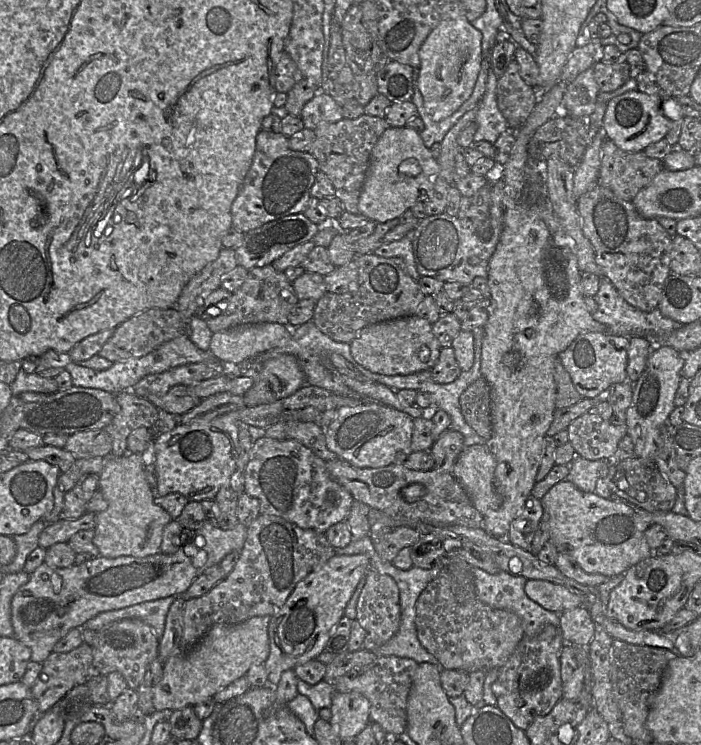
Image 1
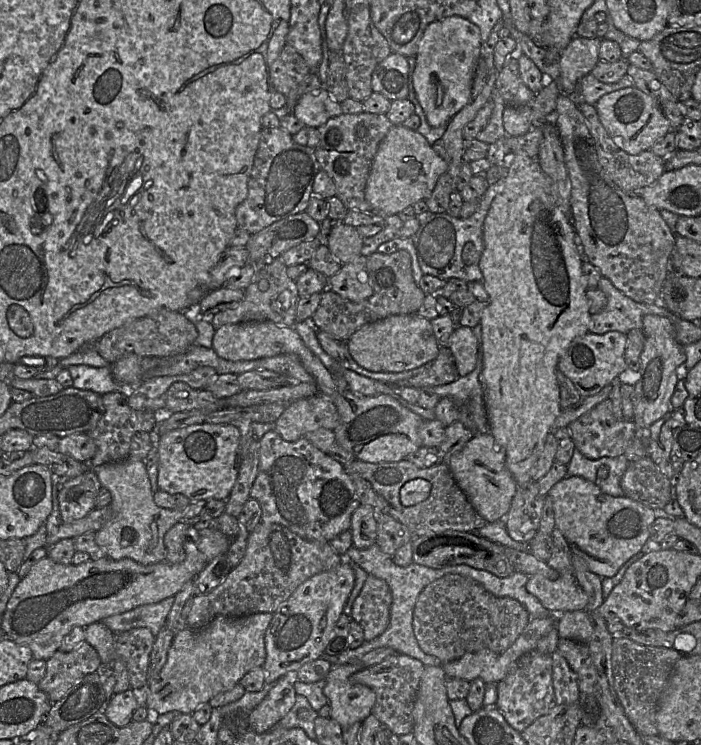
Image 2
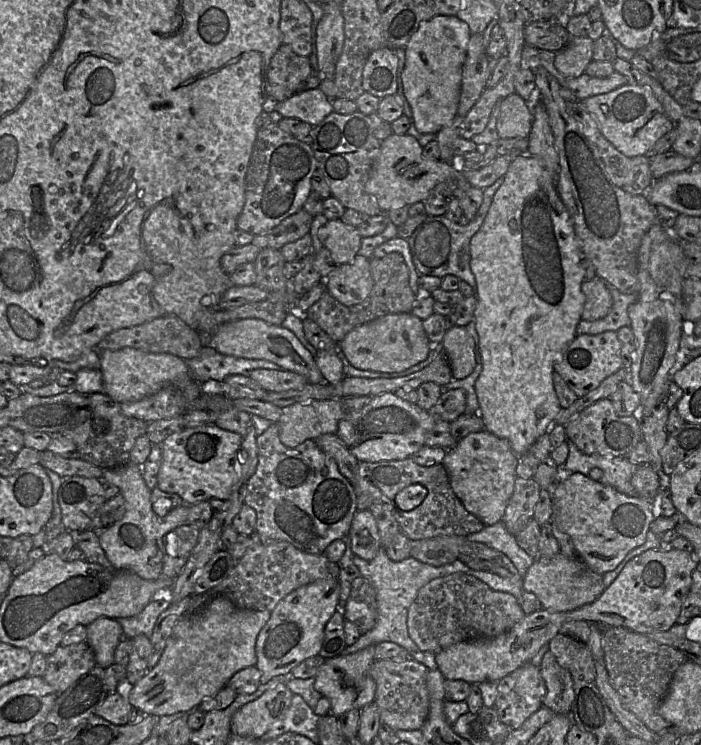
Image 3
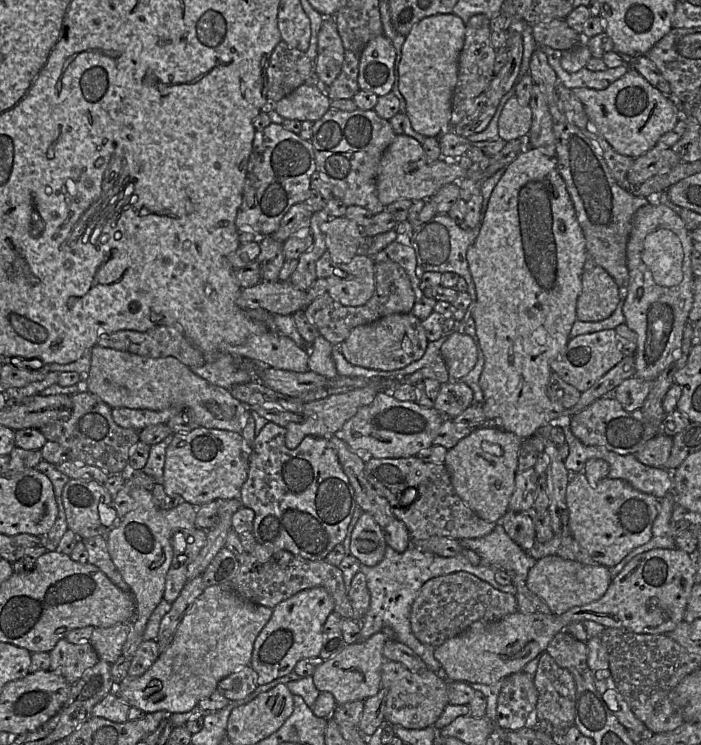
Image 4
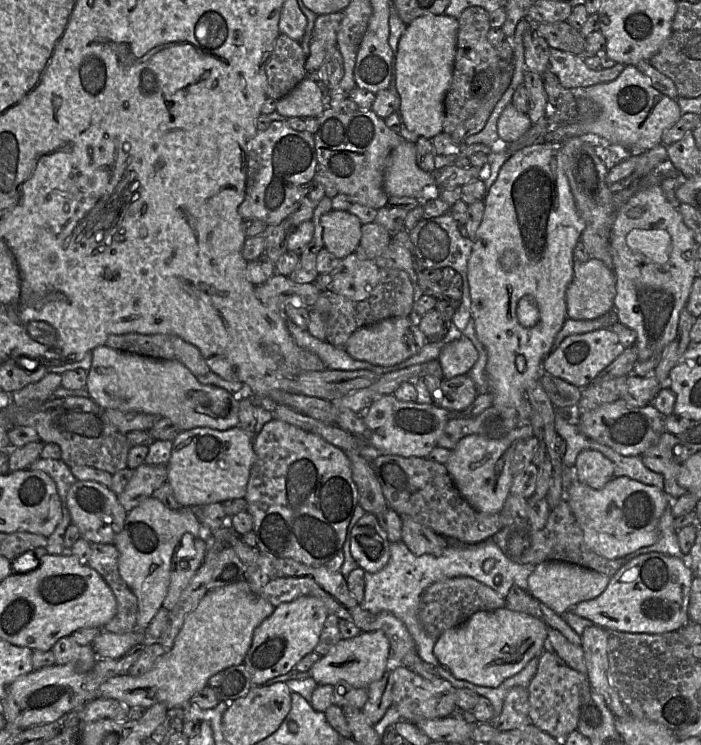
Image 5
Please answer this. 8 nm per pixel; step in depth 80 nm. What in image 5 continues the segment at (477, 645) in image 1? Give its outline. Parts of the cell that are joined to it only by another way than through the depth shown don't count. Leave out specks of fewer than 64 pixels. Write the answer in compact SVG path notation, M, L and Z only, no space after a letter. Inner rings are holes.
M467 576L444 579L433 583L421 594L418 607L418 619L423 630L432 638L438 638L443 632L457 627L478 611L493 611L505 608L505 598L492 588Z

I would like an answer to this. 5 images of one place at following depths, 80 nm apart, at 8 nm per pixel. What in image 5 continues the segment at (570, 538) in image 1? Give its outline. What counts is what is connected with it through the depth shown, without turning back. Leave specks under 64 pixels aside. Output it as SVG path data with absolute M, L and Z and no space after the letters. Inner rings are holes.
M613 477L602 489L593 489L577 480L566 491L568 505L583 533L585 545L606 559L623 558L639 548L650 546L658 540L658 522L672 502L663 490L642 484L628 477Z

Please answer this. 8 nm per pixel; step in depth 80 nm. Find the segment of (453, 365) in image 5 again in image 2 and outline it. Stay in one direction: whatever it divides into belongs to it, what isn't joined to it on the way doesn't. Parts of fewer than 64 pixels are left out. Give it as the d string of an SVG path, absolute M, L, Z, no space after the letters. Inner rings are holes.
M457 326L449 337L447 346L453 353L458 375L465 376L476 367L477 339L472 328Z

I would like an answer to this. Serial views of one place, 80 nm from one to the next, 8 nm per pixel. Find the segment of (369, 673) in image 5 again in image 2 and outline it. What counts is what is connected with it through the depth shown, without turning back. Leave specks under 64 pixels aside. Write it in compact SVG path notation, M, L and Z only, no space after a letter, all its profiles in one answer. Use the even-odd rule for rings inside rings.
M333 665L325 678L323 692L331 707L330 718L338 722L342 729L363 722L372 713L376 701L371 688L351 682L351 676L360 669L360 665Z

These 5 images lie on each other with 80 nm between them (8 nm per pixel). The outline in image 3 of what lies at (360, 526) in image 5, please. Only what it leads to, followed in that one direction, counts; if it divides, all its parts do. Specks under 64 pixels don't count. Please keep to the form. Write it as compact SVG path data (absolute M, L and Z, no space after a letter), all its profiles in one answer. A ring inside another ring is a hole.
M369 510L356 511L349 536L352 553L364 560L372 560L381 548L376 520Z

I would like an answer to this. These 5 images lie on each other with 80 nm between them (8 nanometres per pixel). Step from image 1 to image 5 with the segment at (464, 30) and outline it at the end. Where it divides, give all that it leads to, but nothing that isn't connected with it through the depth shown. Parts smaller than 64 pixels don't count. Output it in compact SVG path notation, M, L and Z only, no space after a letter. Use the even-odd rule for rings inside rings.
M423 15L408 24L399 39L388 90L395 96L394 113L419 137L432 139L443 131L444 101L453 76L458 28L458 20L451 16Z

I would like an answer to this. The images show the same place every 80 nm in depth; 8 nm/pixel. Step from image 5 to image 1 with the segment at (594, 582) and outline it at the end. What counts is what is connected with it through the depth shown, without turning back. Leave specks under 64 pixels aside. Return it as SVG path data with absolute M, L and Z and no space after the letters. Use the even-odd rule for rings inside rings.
M528 580L526 595L548 611L561 614L564 611L583 605L582 599L562 585L545 580Z

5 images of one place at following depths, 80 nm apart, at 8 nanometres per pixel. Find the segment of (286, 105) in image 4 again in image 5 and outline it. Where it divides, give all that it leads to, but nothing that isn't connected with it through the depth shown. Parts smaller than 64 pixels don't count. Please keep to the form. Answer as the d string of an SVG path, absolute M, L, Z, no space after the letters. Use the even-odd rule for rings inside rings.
M307 77L276 103L276 111L285 118L318 118L325 109L324 95L318 83Z

